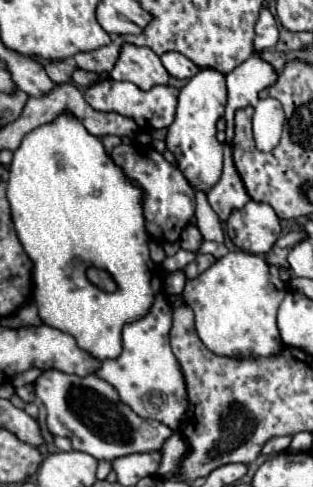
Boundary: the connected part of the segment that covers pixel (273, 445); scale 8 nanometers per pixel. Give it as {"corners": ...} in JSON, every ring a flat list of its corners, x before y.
{"corners":[[289,436,271,438,271,440,269,440,269,442,263,446,261,454,277,454,277,452,283,452,283,450,289,446,289,442,291,442,291,438,289,438]]}

